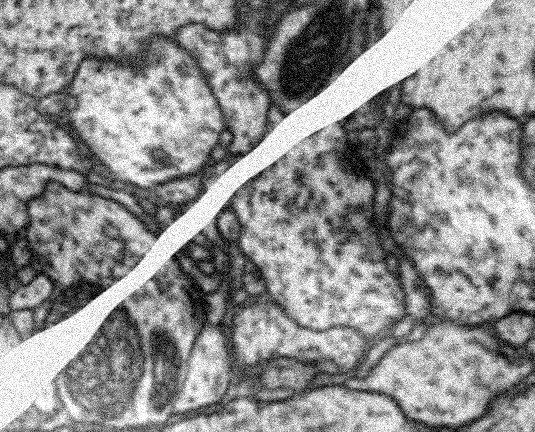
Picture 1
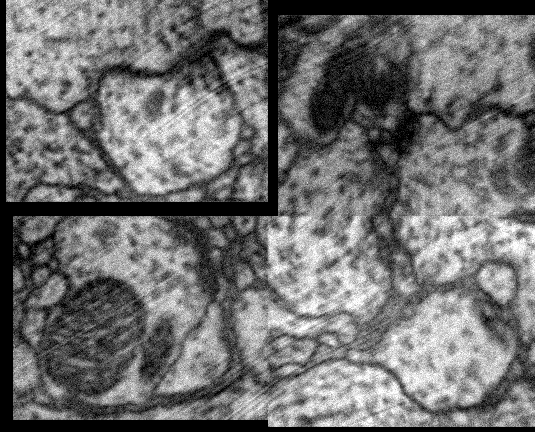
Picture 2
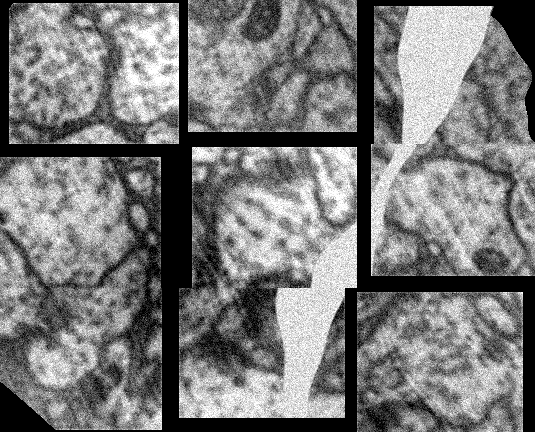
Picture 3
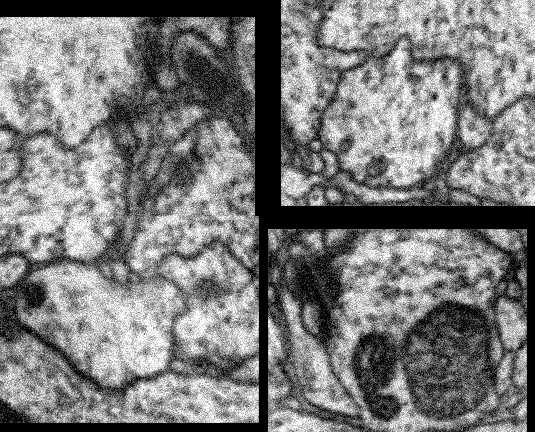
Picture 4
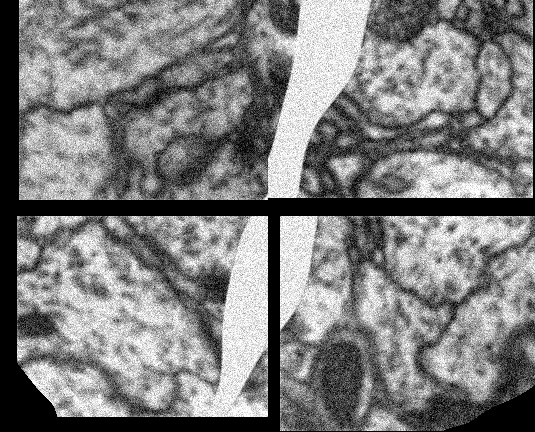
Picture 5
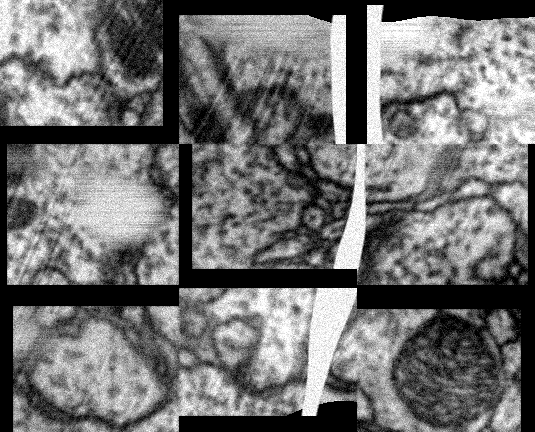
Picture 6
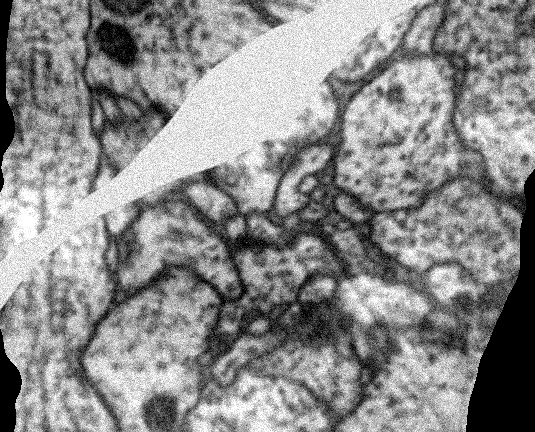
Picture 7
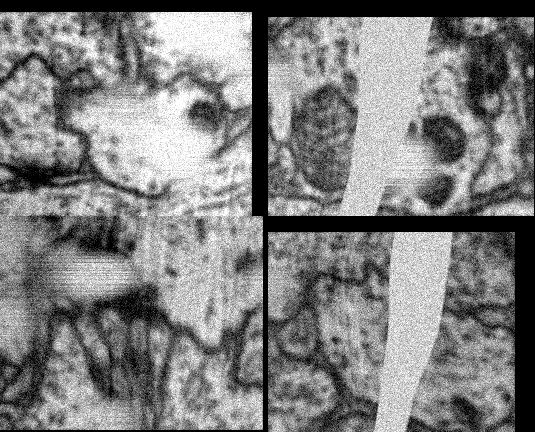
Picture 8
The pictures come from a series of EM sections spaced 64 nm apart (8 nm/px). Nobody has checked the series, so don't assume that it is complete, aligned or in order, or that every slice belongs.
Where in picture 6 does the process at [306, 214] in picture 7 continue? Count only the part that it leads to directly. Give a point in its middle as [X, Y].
[313, 217]

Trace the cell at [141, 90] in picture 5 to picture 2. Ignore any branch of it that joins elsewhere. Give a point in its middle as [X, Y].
[444, 356]

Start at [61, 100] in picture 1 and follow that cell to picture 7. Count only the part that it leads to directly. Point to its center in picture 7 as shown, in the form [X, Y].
[420, 38]

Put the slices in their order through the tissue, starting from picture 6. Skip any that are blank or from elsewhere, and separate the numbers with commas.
6, 2, 1, 5, 4, 8, 3, 7

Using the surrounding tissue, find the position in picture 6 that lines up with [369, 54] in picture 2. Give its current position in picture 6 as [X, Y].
[136, 7]

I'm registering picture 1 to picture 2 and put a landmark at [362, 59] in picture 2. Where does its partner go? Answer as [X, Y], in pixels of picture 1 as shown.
[346, 20]

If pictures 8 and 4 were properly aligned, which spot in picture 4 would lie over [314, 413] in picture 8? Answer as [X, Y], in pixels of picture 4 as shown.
[473, 193]

